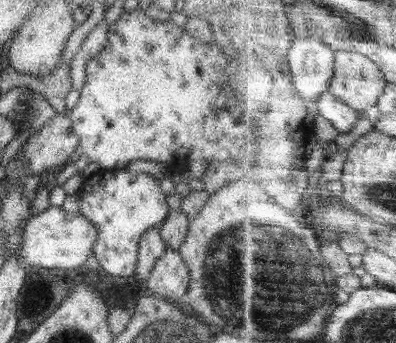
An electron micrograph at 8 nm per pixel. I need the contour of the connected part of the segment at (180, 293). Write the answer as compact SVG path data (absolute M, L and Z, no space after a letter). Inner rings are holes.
M168 248L155 262L143 286L147 286L147 292L184 306L189 283L190 274L179 252Z

